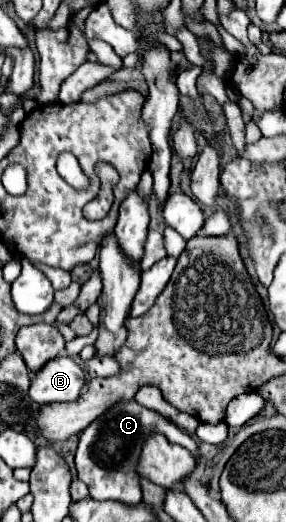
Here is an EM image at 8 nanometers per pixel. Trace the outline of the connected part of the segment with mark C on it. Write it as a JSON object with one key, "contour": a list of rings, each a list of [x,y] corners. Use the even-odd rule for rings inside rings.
{"contour":[[[122,400],[114,404],[102,416],[98,416],[86,430],[82,430],[78,440],[78,450],[76,450],[76,470],[78,470],[78,478],[88,486],[90,498],[118,500],[132,506],[138,504],[142,500],[142,490],[140,490],[140,476],[136,472],[136,462],[144,440],[156,432],[188,448],[196,458],[200,458],[196,442],[184,430],[180,430],[158,412],[144,408],[134,400],[130,402]]]}

